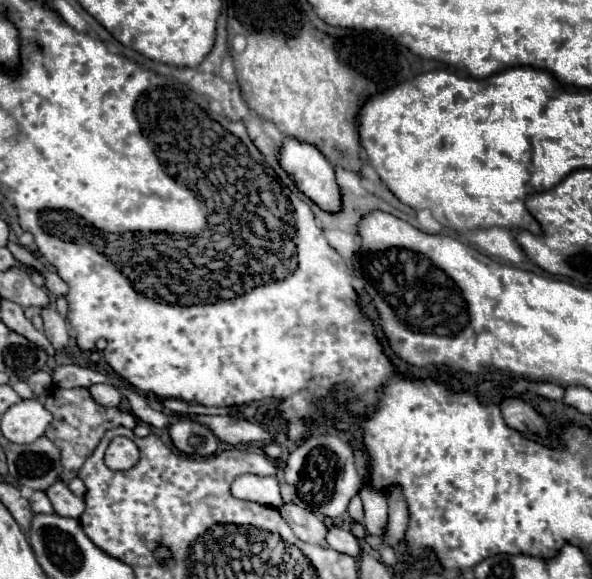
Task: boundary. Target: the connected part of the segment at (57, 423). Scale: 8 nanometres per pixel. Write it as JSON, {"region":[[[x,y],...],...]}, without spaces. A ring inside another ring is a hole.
{"region":[[[54,387],[46,397],[46,409],[52,413],[52,423],[46,429],[46,437],[62,451],[62,465],[64,465],[64,477],[62,481],[68,483],[78,475],[78,469],[84,465],[86,457],[78,455],[78,447],[86,447],[88,451],[94,451],[100,439],[108,429],[114,429],[118,425],[122,427],[136,427],[136,419],[130,413],[122,413],[120,409],[98,405],[90,391],[84,387],[78,389],[62,389]]]}

